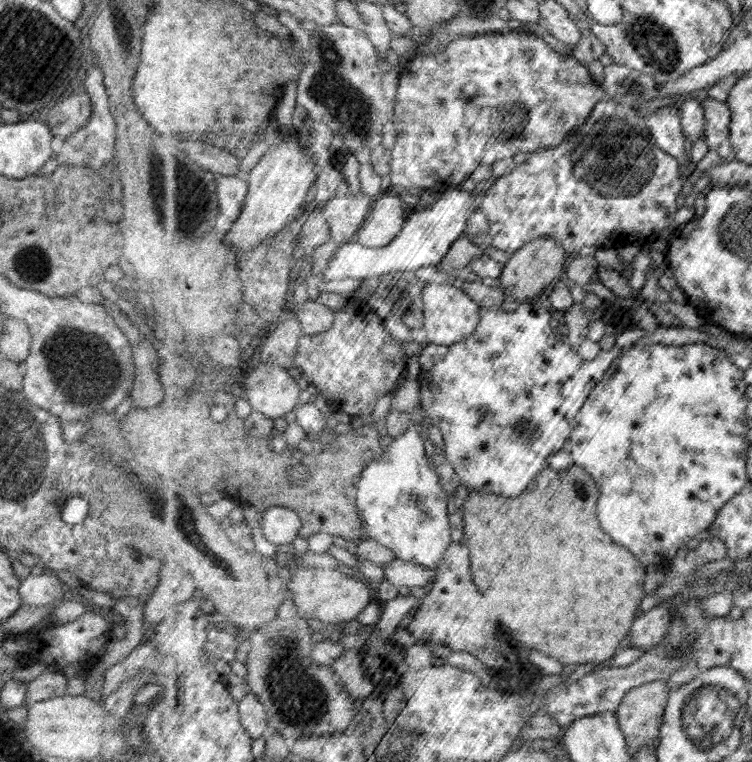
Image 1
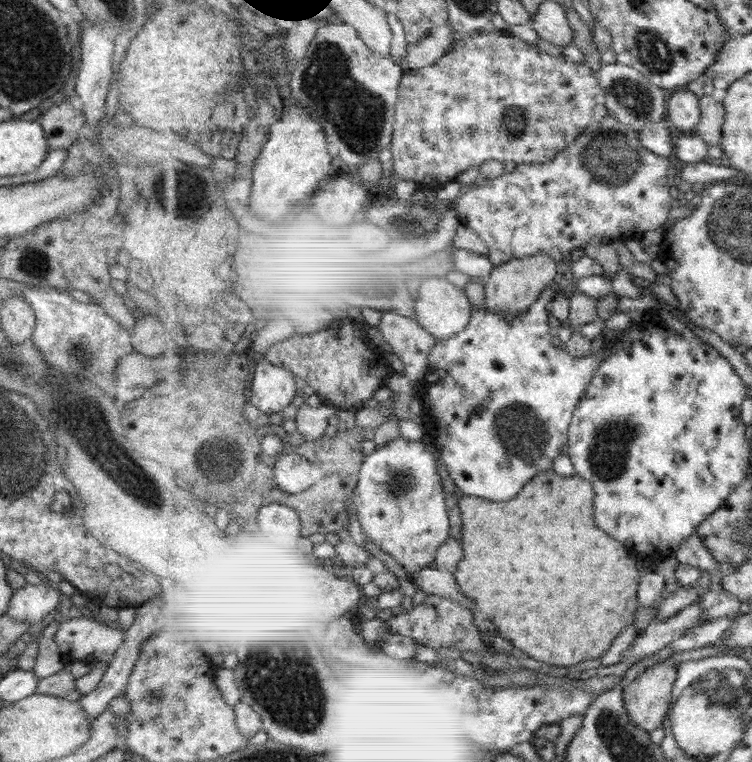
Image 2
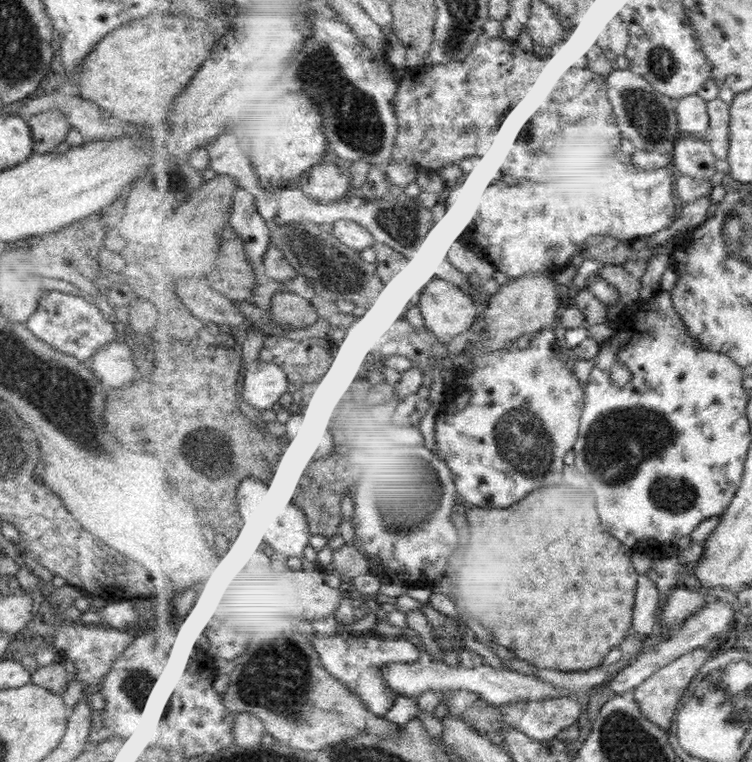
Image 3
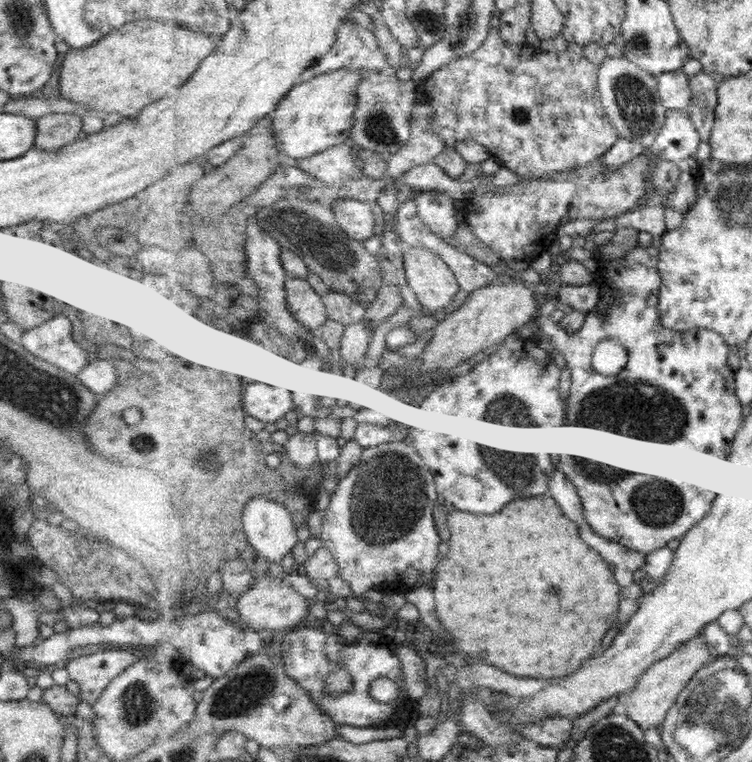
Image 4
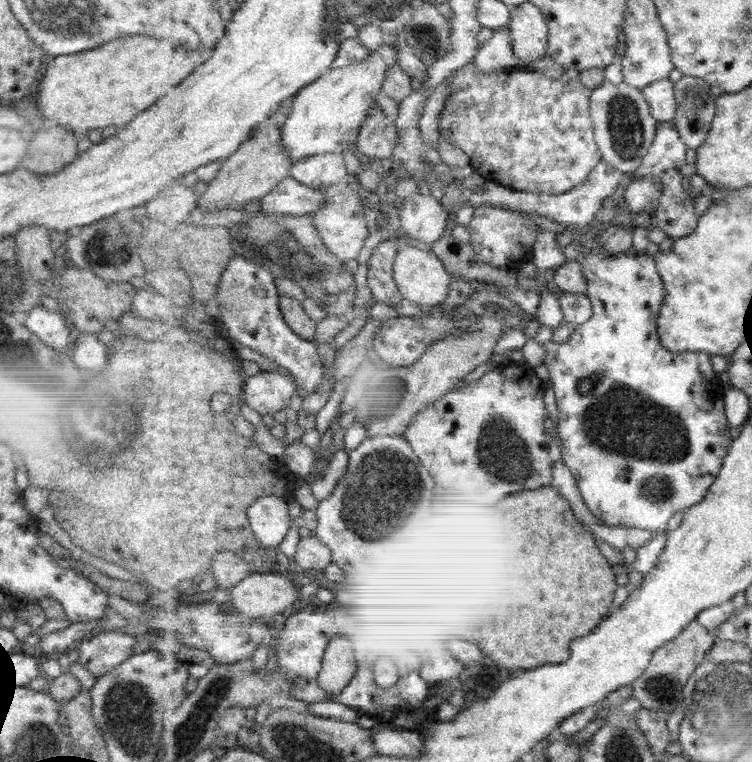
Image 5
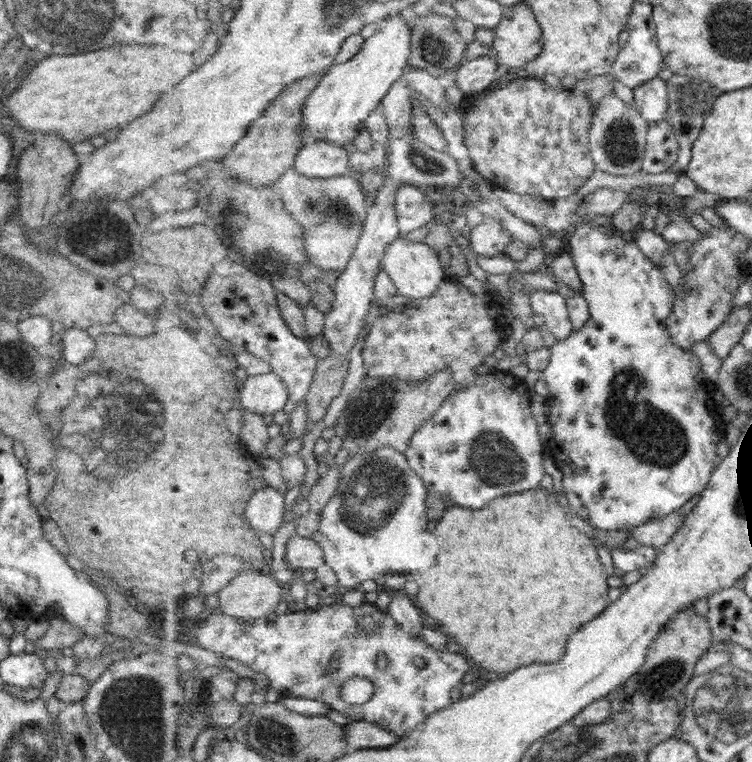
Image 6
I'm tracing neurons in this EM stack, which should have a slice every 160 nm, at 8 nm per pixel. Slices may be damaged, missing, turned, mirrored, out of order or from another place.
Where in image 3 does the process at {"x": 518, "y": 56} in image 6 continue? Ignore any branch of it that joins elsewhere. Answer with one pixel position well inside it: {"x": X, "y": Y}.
{"x": 545, "y": 27}

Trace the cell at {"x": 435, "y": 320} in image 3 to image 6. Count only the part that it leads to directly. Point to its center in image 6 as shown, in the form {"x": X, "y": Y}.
{"x": 415, "y": 267}

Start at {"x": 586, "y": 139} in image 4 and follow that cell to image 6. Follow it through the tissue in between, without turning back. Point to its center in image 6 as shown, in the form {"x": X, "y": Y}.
{"x": 533, "y": 140}

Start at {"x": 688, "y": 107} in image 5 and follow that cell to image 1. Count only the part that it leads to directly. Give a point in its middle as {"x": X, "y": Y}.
{"x": 719, "y": 117}

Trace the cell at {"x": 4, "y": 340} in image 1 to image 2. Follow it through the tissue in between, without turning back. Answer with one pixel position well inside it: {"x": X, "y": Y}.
{"x": 17, "y": 319}

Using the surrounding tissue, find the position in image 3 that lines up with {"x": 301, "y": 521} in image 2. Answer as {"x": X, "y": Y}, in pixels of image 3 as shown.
{"x": 310, "y": 527}

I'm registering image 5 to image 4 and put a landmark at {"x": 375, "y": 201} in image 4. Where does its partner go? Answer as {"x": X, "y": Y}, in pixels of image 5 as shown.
{"x": 371, "y": 216}

